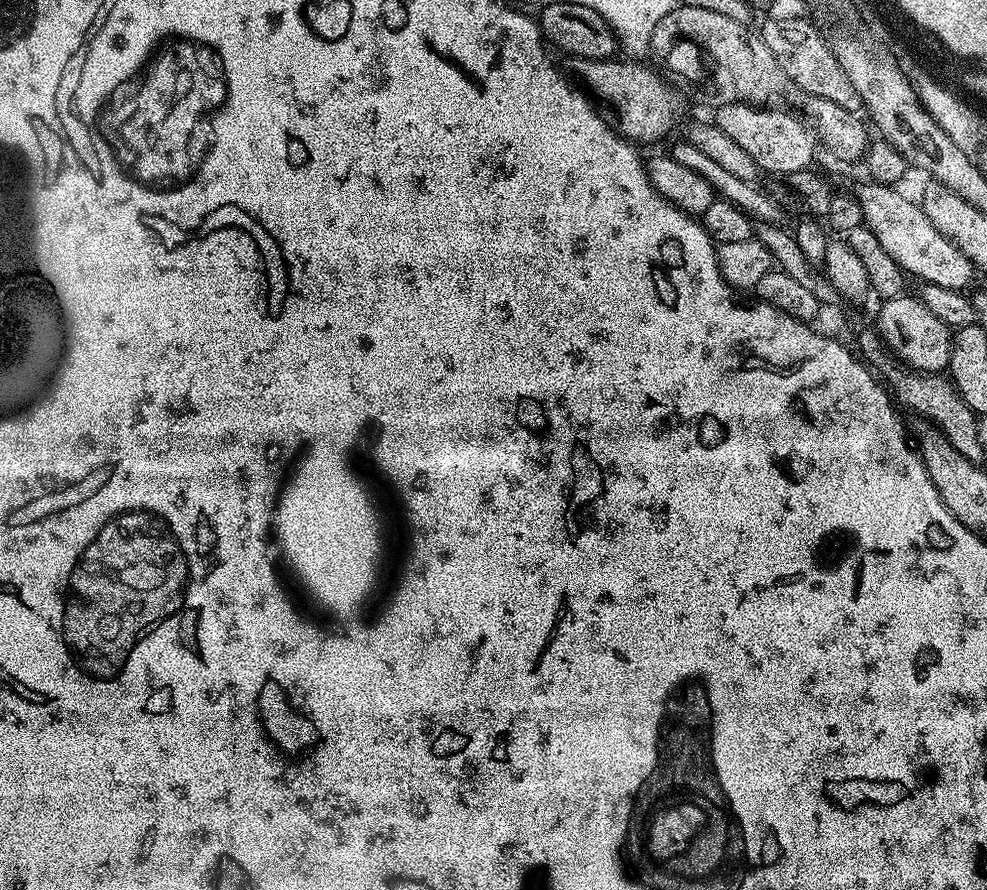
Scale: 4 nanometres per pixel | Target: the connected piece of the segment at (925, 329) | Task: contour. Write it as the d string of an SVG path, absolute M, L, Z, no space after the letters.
M901 294L884 300L880 308L880 321L878 327L880 335L887 342L892 353L898 359L920 372L943 373L952 363L952 338L953 329L934 314L915 295Z

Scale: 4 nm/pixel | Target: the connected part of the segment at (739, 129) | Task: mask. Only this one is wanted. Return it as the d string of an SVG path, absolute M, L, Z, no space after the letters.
M752 102L721 104L715 109L714 123L729 138L734 138L734 142L738 142L738 146L742 146L765 173L787 174L807 169L816 156L816 144L818 148L815 131L799 115L764 107L768 106L757 106Z

